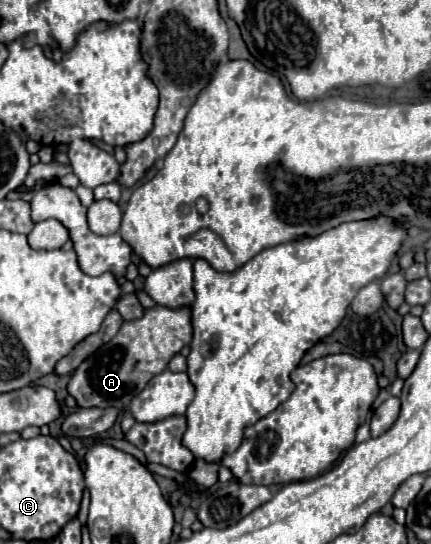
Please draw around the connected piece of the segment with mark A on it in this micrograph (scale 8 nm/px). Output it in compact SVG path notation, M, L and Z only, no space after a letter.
M152 306L144 310L144 316L138 320L124 322L120 332L102 348L98 348L88 360L80 364L80 368L72 374L72 390L68 384L68 392L76 398L80 408L126 408L130 400L144 390L152 376L164 372L174 354L178 354L192 340L192 324L190 324L190 306L182 308L166 308Z

